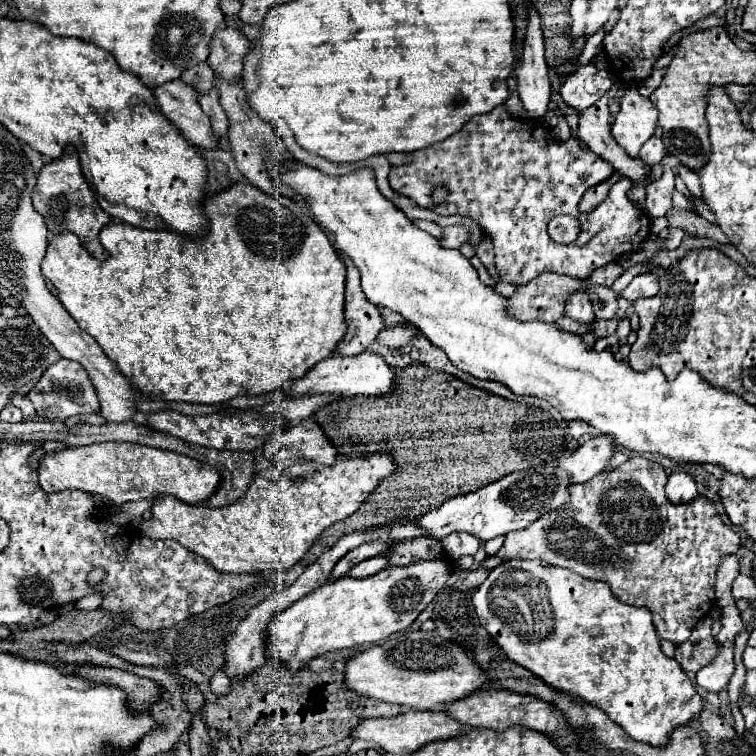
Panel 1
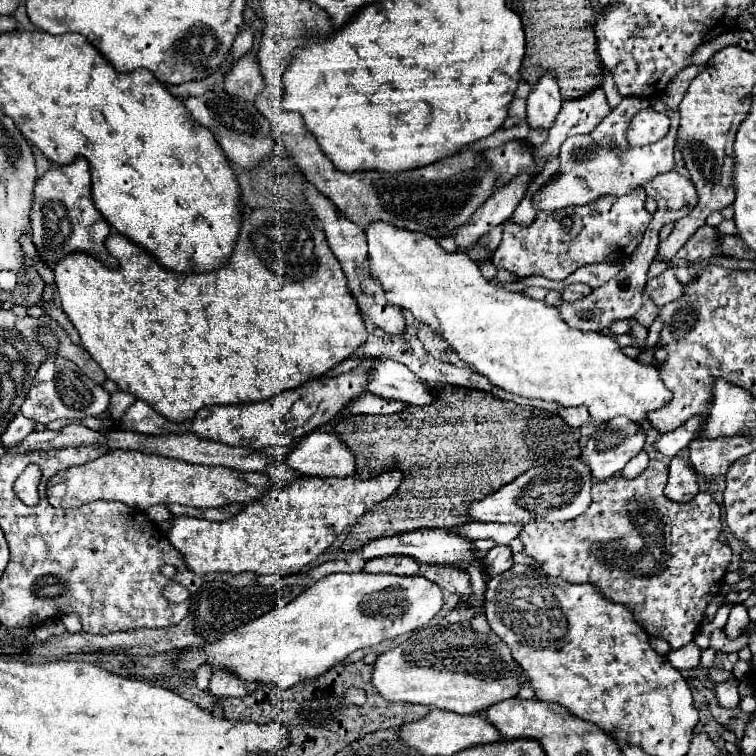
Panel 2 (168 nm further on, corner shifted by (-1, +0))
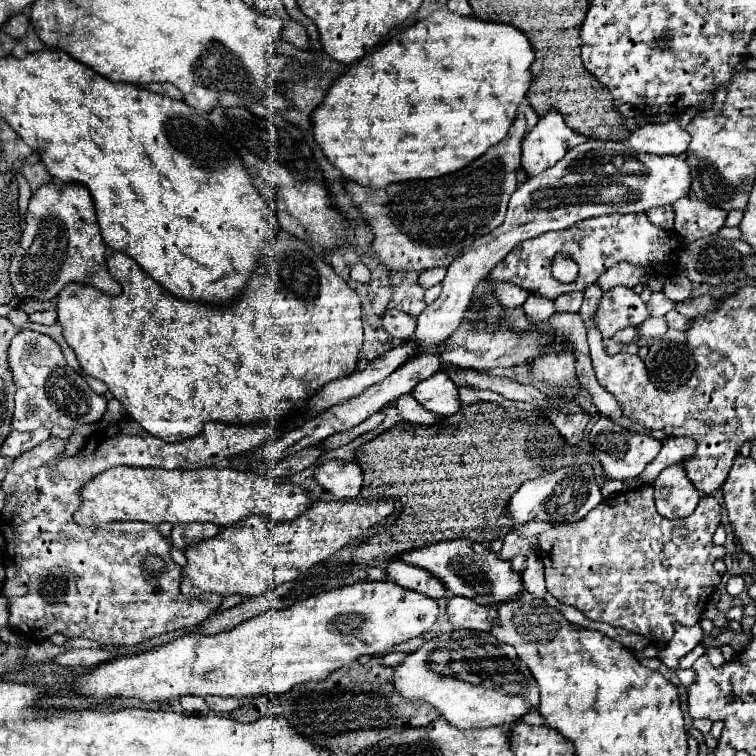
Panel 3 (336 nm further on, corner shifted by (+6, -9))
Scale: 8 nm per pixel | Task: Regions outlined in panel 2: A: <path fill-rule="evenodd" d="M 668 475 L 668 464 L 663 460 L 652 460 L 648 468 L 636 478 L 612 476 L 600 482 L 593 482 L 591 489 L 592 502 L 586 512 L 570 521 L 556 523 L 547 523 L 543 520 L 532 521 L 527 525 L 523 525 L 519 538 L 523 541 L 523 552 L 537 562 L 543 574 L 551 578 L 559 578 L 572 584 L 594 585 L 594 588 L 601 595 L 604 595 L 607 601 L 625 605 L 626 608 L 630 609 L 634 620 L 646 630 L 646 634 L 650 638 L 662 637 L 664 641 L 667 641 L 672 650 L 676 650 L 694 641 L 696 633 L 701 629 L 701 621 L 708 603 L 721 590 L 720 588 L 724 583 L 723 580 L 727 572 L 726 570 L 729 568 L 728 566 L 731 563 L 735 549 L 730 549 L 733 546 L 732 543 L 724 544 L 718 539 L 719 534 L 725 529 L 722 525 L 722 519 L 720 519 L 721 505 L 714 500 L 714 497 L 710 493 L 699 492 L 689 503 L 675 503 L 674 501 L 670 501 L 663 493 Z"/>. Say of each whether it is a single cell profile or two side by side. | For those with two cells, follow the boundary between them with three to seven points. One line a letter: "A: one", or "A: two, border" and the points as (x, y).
A: one

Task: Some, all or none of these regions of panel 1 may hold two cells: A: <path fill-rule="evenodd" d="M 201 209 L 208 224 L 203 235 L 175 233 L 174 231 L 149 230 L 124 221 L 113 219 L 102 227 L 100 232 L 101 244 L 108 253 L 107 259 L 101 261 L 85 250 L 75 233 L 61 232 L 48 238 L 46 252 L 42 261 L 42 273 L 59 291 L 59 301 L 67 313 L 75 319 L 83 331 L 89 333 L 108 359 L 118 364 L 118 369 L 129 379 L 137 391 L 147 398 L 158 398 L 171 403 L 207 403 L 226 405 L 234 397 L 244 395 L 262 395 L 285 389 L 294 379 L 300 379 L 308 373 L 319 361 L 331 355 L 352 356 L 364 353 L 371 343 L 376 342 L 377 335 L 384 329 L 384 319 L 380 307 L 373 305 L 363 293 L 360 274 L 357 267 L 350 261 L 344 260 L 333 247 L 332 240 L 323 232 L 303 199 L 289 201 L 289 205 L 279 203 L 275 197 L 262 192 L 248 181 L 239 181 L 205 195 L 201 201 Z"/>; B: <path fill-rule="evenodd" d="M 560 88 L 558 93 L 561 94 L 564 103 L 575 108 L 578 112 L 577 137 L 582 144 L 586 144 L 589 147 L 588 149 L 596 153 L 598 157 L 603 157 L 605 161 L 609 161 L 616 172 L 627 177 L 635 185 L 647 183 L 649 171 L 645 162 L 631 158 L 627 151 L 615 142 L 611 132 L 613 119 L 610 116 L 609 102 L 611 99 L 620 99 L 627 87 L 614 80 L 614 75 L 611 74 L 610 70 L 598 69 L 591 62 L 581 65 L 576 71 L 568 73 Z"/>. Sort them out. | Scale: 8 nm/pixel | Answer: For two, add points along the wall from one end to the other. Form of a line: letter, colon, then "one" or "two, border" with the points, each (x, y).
A: two, border (344, 260), (345, 289), (343, 316), (346, 330), (335, 346), (334, 353)
B: two, border (614, 80), (610, 87), (594, 103), (578, 112)

